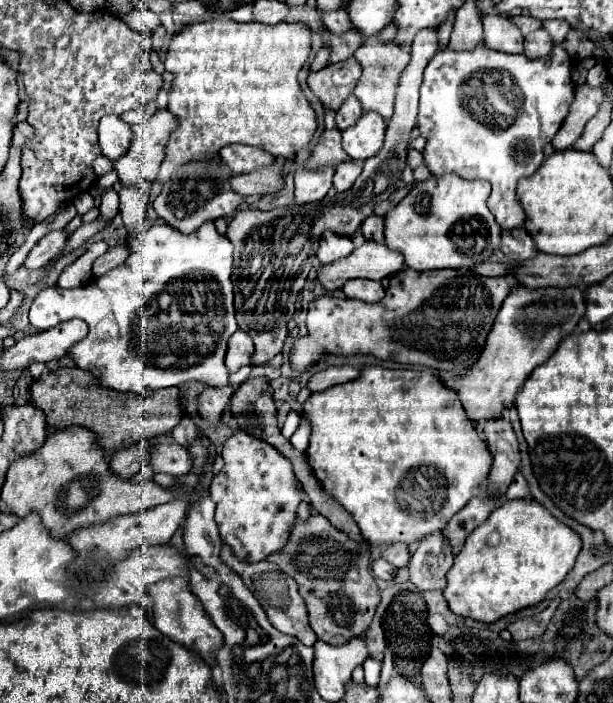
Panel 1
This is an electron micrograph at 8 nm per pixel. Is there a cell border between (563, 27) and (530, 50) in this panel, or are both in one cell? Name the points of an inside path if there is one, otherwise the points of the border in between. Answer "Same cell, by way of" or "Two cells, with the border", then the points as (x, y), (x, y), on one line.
Two cells, with the border (542, 29), (545, 29), (553, 37), (553, 40), (555, 41), (556, 45)

